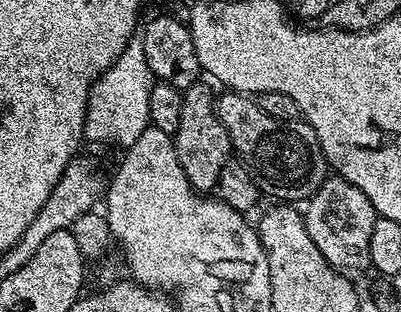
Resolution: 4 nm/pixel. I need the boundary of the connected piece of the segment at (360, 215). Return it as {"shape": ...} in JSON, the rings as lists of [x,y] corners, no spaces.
{"shape":[[[339,175],[329,176],[320,190],[308,198],[306,208],[302,213],[306,231],[310,239],[314,239],[314,247],[322,251],[331,265],[341,271],[369,268],[370,235],[374,232],[378,214],[361,189]]]}

